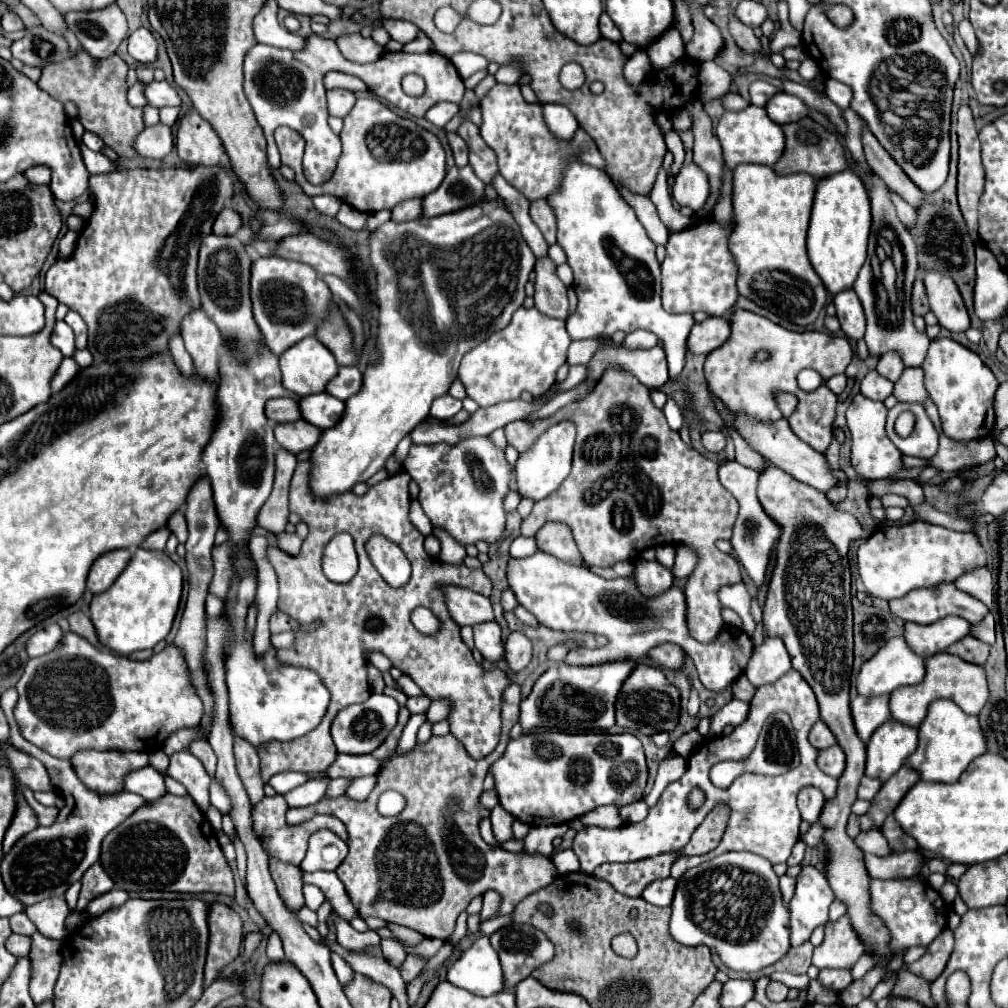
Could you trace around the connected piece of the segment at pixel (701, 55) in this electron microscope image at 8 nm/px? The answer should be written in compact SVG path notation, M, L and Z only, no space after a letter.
M690 3L694 35L686 45L686 55L694 61L714 61L724 51L724 37L720 29L704 15L700 5Z

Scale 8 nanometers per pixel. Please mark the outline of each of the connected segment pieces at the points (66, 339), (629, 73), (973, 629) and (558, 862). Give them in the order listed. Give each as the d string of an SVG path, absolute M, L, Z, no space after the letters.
M56 321L54 333L52 333L52 345L58 347L66 357L72 357L76 353L76 341L72 329L64 321Z
M636 51L626 65L628 67L624 69L624 77L630 83L638 85L638 83L642 83L650 75L650 59L648 59L646 51Z
M988 613L984 615L984 619L976 625L970 625L970 635L992 645L994 643L994 637L996 637L996 619L994 619L994 613Z
M564 849L564 851L556 851L552 855L552 863L558 867L558 873L570 873L570 871L578 871L578 857L574 855L572 849Z

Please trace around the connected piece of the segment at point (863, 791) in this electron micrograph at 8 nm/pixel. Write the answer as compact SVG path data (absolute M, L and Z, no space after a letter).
M864 777L860 787L858 787L858 799L872 799L876 795L876 791L880 789L880 781L878 779L870 779L870 777Z

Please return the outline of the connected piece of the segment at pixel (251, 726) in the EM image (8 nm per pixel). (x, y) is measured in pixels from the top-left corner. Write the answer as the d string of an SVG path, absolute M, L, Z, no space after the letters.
M242 555L238 559L240 571L234 577L232 591L226 597L226 611L232 617L236 639L232 645L232 651L228 651L226 659L226 683L228 683L228 695L230 695L230 723L232 731L238 737L244 737L250 741L254 747L268 743L272 739L276 741L292 741L308 731L312 731L324 717L330 695L328 689L322 685L320 677L302 667L290 667L290 665L280 665L274 659L274 649L270 649L262 659L258 659L252 651L252 645L242 639L244 633L244 619L246 611L254 601L256 593L256 577L246 573L244 575L244 565L248 559Z

